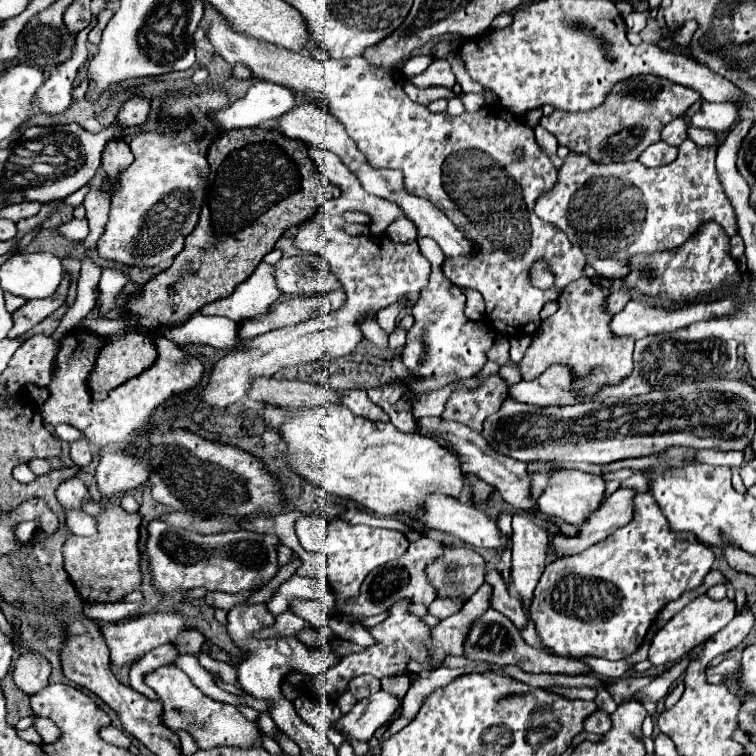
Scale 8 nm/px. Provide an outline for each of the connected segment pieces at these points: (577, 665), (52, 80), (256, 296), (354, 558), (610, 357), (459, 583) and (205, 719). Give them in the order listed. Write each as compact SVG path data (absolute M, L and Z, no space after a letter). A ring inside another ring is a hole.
M488 609L470 629L468 641L464 645L464 655L474 659L474 661L490 661L496 665L518 665L520 669L528 671L528 673L566 673L566 675L578 675L588 671L588 667L582 661L576 659L564 659L564 657L554 657L548 655L540 649L534 649L530 645L526 645L526 641L522 639L520 631L512 625L512 621L508 621L508 617L500 615L494 609Z
M92 25L78 33L78 43L76 43L76 51L74 51L76 55L72 55L66 63L62 63L58 67L58 71L52 73L48 77L48 81L36 93L42 115L58 115L58 113L66 111L66 107L70 107L72 81L76 77L78 67L86 61L86 35L90 29L92 29Z
M260 263L252 277L248 277L244 283L240 283L230 297L224 297L220 301L204 305L200 311L202 315L222 315L236 323L240 319L252 317L256 313L264 313L272 303L278 301L282 291L276 287L276 275L274 265Z
M332 519L324 539L324 555L326 555L326 571L332 583L332 591L336 597L350 601L360 593L360 585L366 575L378 565L398 559L408 549L408 539L400 531L390 529L372 529L368 525L352 525L346 519Z
M580 277L576 283L572 283L572 287L564 287L564 291L560 293L560 299L558 299L560 309L554 313L554 317L548 317L546 321L542 321L542 325L538 329L538 339L532 341L532 345L526 349L522 361L516 363L524 381L528 381L530 377L536 377L552 363L564 361L566 365L574 367L578 371L578 375L584 377L582 385L580 385L582 387L580 393L586 397L592 397L600 385L604 385L604 383L614 385L632 373L634 339L630 339L630 337L618 339L610 333L608 323L612 317L608 313L604 313L604 309L602 309L606 295L608 295L608 291L598 289L586 277ZM590 369L594 369L594 375L586 377L586 373Z
M446 547L444 557L426 569L428 577L432 579L438 591L438 597L448 597L448 595L460 597L462 595L464 599L476 593L476 589L484 583L484 571L486 571L486 561L472 547Z
M176 665L158 667L156 671L148 673L144 677L144 681L148 683L148 687L152 687L156 691L156 695L160 695L160 701L164 703L164 711L162 711L164 723L172 725L172 733L178 733L182 729L188 731L194 737L198 749L256 747L256 745L260 745L262 731L254 721L246 719L234 705L220 703L220 701L206 697L200 689L196 689L190 683L186 673L182 673Z

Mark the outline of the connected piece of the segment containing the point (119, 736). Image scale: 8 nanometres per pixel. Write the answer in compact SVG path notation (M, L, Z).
M104 727L102 729L102 739L104 741L108 741L108 743L112 743L112 745L118 745L118 747L122 747L122 749L130 749L130 737L124 733L124 731L120 731L120 729L116 729L116 727Z

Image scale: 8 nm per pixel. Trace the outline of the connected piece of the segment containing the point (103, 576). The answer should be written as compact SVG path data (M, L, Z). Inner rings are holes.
M104 503L104 513L96 517L98 521L98 535L96 537L68 537L62 555L64 555L64 569L70 575L72 585L78 589L84 601L122 601L122 597L130 591L140 587L140 555L138 555L138 523L140 515L126 513L122 507Z

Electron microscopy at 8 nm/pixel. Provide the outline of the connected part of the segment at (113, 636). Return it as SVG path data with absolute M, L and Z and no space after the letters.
M148 613L144 617L138 619L130 619L126 623L114 625L114 627L106 627L102 633L106 637L106 643L110 647L110 661L114 665L126 665L132 663L136 659L140 659L144 653L148 653L150 649L158 647L158 645L166 645L166 643L174 643L176 635L184 629L184 619L180 615L170 615L170 613Z

